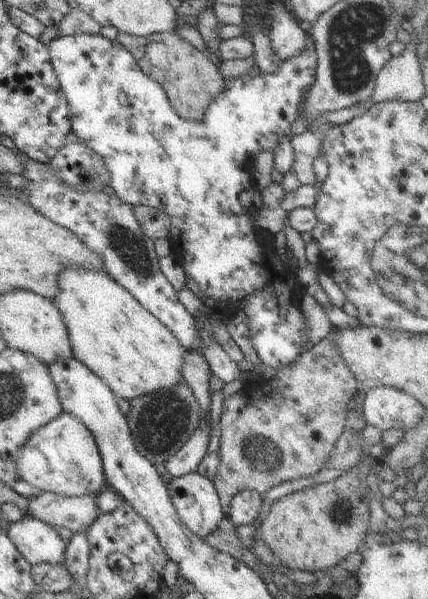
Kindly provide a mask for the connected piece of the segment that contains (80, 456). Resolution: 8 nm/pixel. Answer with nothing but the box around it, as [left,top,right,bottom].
[16,412,107,497]

